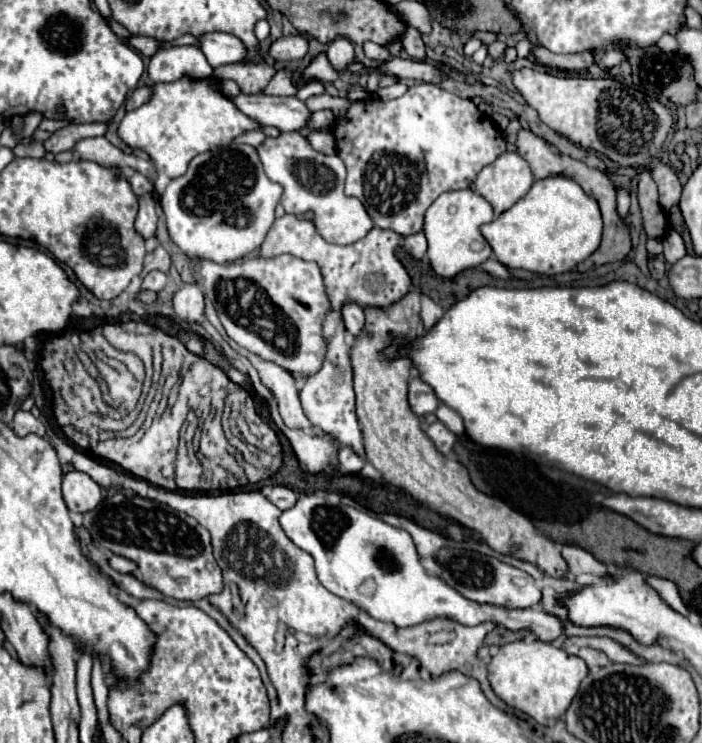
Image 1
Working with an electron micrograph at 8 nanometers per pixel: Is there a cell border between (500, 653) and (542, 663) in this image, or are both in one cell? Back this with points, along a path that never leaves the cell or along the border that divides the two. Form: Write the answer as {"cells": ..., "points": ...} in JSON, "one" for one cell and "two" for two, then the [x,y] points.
{"cells":"one","points":[[520,669]]}

